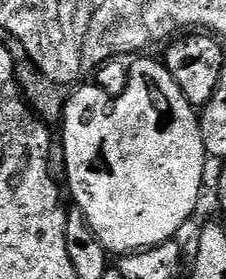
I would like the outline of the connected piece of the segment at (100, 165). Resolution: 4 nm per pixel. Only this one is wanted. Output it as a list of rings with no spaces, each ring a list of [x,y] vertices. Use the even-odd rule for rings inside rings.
[[[148,57],[144,63],[135,67],[135,75],[131,75],[131,87],[127,87],[127,95],[119,99],[119,103],[107,103],[107,95],[99,95],[99,87],[88,85],[79,92],[72,94],[67,100],[67,107],[61,122],[61,138],[65,149],[65,165],[68,167],[68,179],[66,186],[71,187],[71,195],[74,206],[81,209],[81,213],[87,218],[87,224],[91,231],[101,241],[101,245],[108,253],[126,253],[128,251],[144,251],[146,247],[156,247],[165,241],[176,238],[179,230],[191,219],[195,206],[199,203],[199,194],[203,191],[203,170],[209,164],[209,156],[205,145],[201,141],[201,129],[199,128],[199,117],[196,108],[181,93],[177,81],[167,68],[163,66],[158,58]]]

